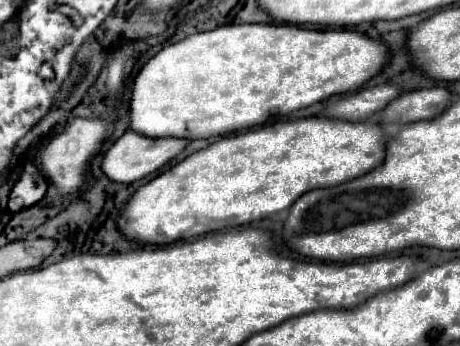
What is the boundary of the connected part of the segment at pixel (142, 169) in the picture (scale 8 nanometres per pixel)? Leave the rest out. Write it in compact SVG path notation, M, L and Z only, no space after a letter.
M132 130L124 132L104 154L102 158L102 172L112 180L112 182L136 182L156 170L160 170L168 160L172 160L178 152L184 150L188 140L178 140L178 138L146 138L142 134L134 134Z

